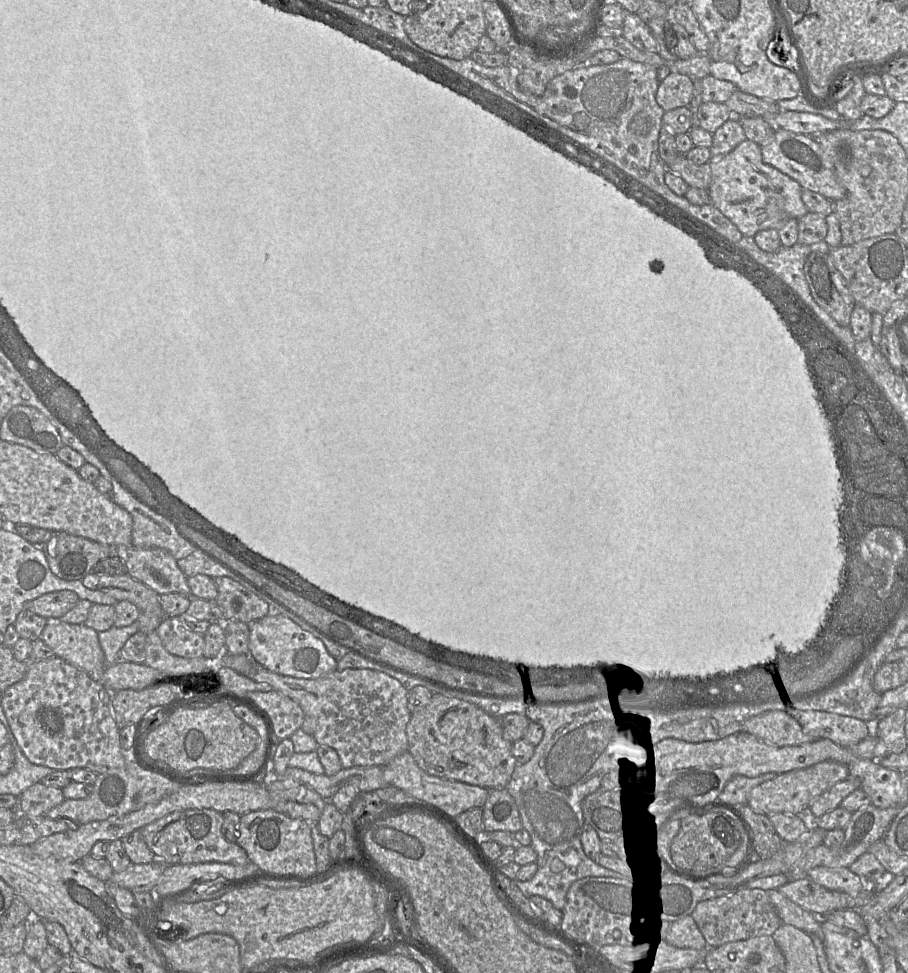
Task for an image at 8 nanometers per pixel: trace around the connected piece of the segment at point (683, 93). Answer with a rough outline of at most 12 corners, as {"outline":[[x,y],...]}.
{"outline":[[670,73],[660,82],[656,101],[666,112],[687,107],[694,81]]}

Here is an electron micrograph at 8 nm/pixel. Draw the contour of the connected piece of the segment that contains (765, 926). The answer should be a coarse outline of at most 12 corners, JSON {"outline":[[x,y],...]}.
{"outline":[[767,891],[700,901],[689,917],[706,949],[771,936],[782,924]]}

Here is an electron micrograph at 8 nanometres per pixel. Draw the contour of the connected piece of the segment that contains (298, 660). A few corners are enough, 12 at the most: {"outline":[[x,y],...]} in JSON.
{"outline":[[283,615],[249,624],[249,655],[316,679],[337,669],[324,644]]}

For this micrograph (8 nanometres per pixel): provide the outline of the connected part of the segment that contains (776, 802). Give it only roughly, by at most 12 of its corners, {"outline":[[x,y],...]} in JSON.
{"outline":[[823,761],[776,775],[749,793],[761,814],[803,814],[849,777]]}

